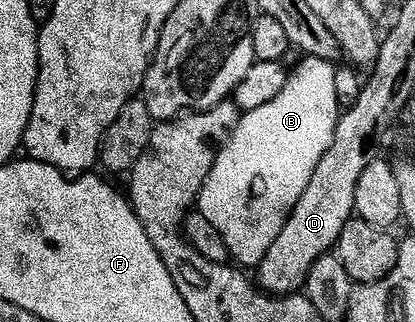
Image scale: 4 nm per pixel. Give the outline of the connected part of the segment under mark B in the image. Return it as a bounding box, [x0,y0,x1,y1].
[198,55,339,268]

